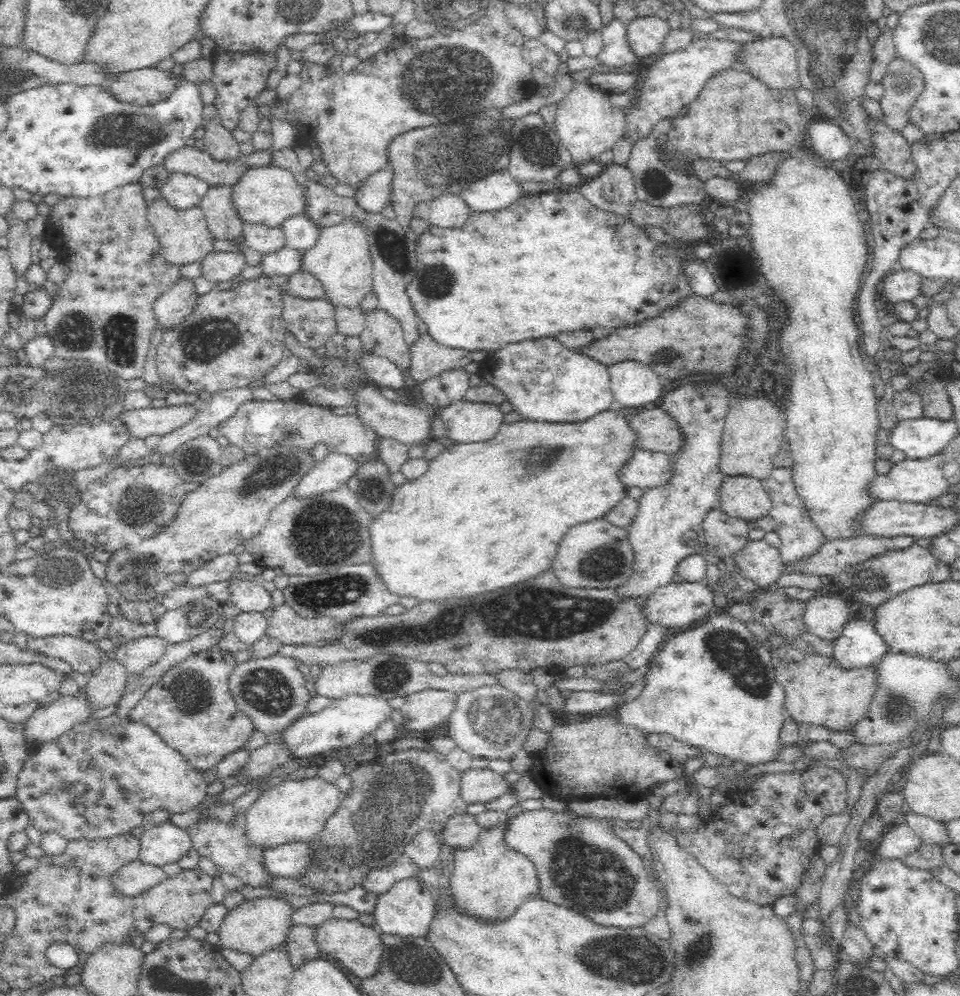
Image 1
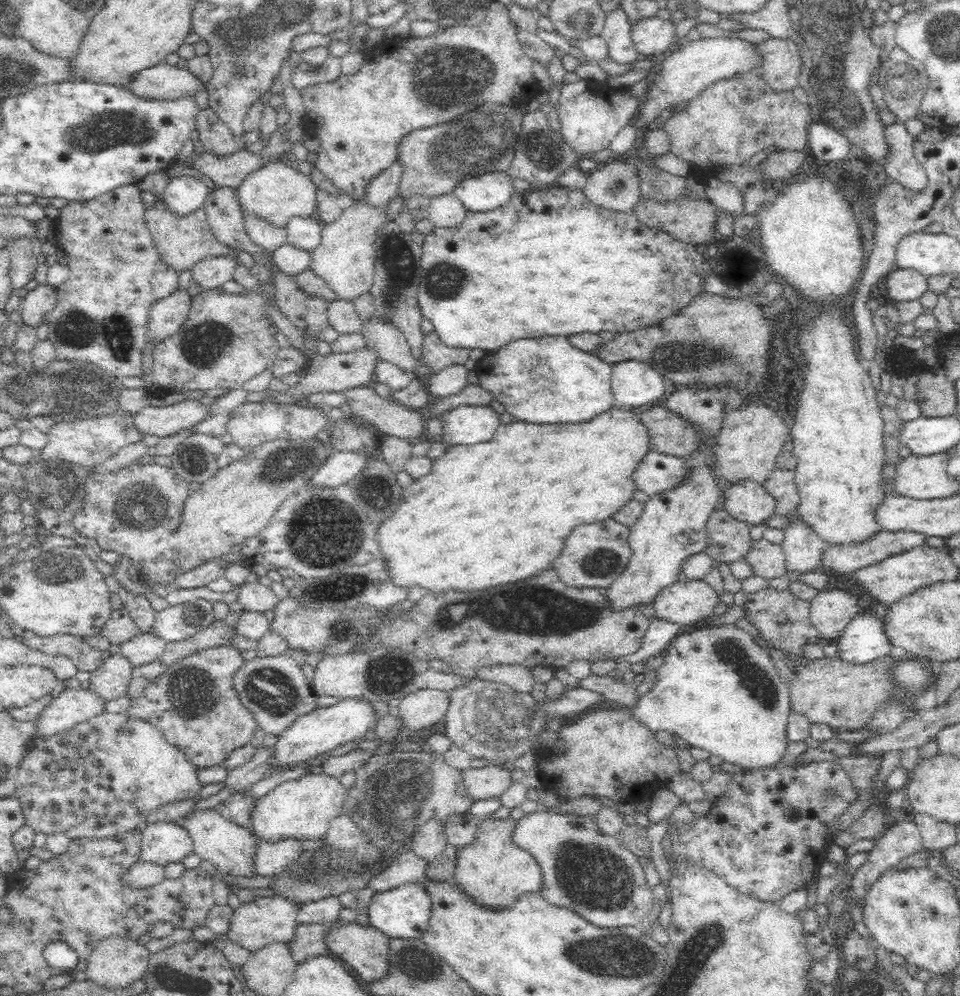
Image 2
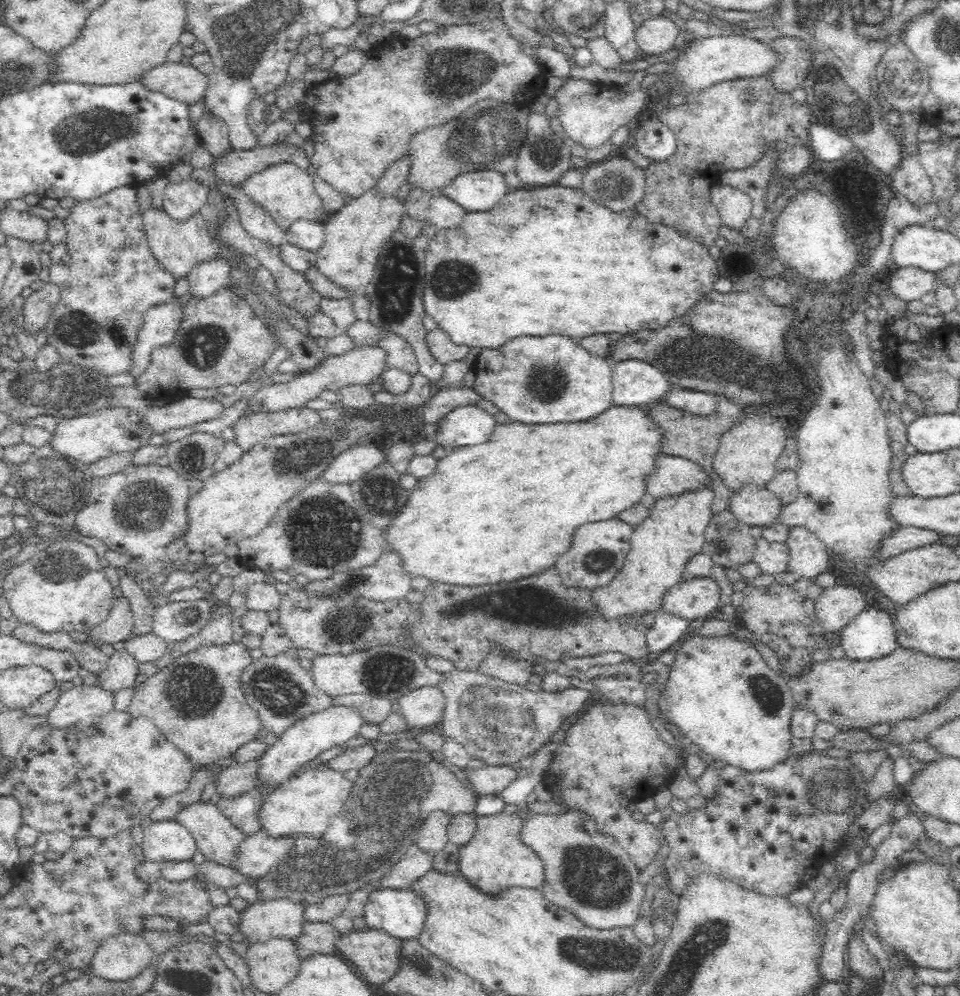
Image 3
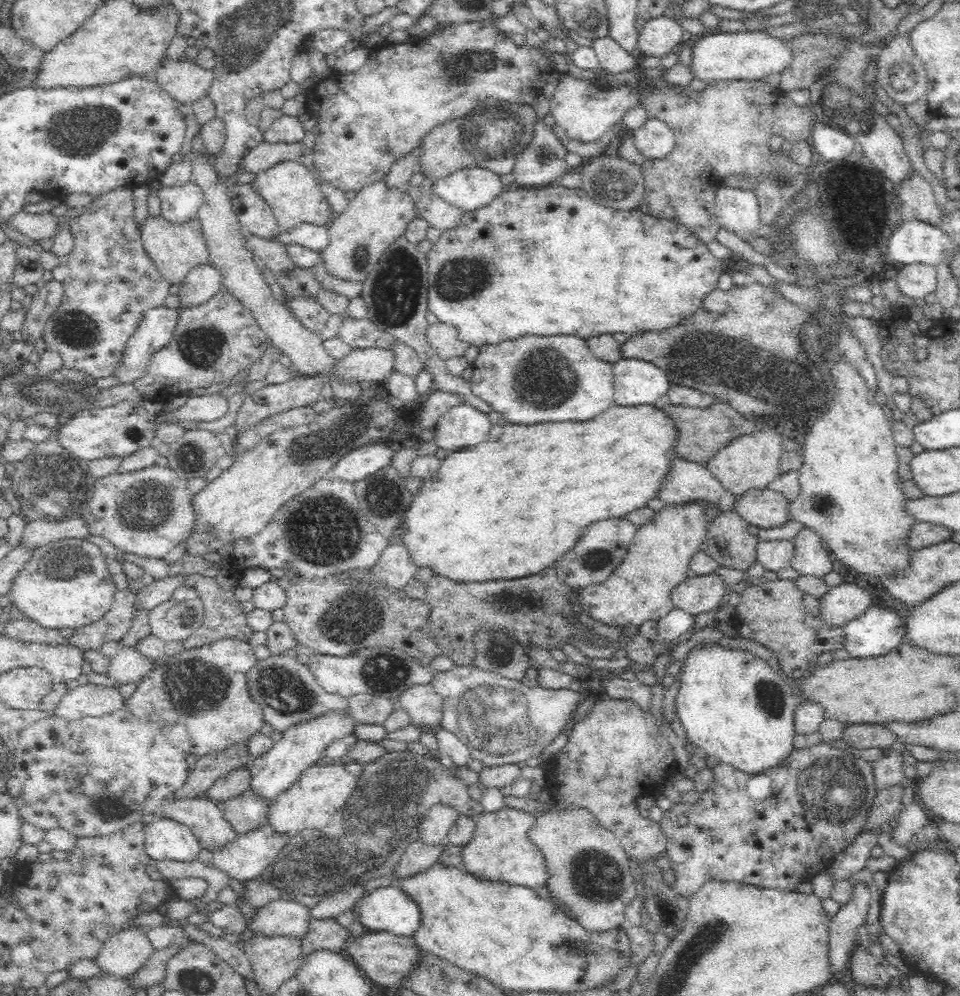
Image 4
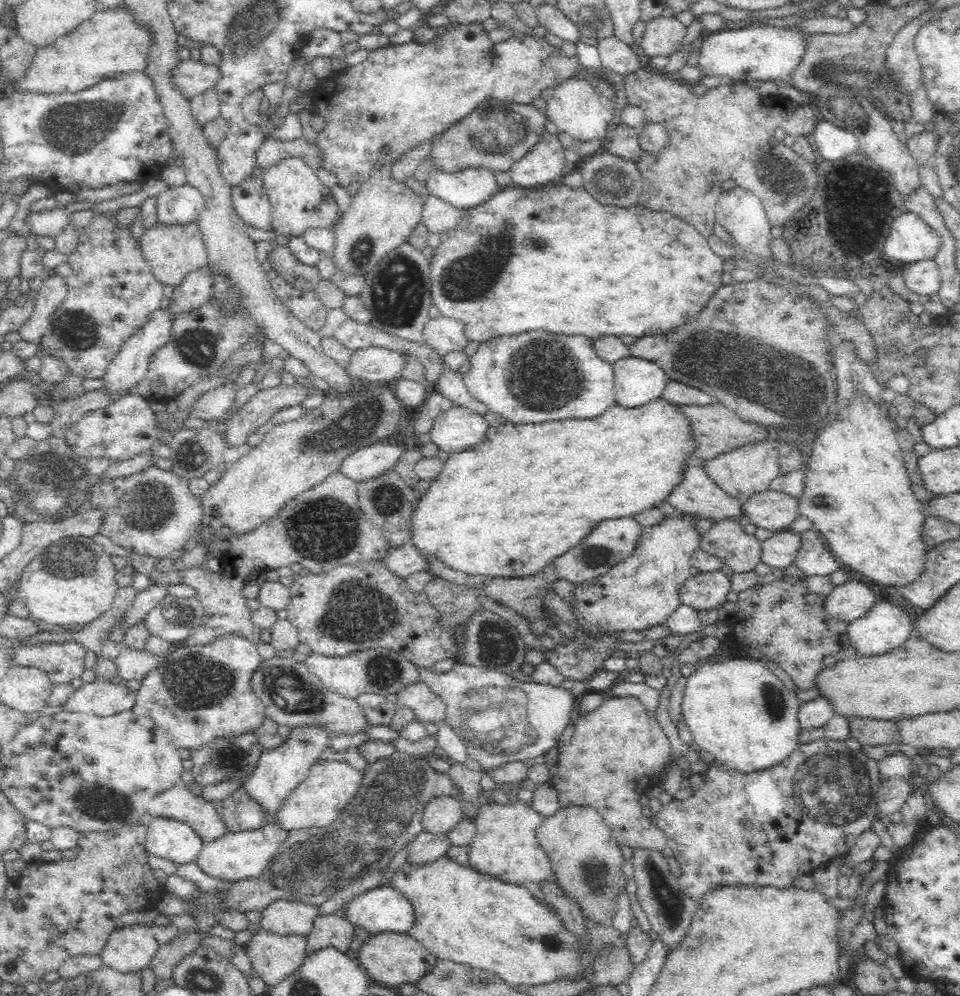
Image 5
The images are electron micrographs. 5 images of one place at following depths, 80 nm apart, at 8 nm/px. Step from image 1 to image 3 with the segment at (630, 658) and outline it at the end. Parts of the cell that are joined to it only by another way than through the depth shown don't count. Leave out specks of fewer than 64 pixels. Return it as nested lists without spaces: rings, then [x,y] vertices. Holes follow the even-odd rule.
[[[666,611],[656,613],[655,620],[646,633],[650,652],[657,655],[676,647],[678,642],[689,635],[690,622],[684,615]]]

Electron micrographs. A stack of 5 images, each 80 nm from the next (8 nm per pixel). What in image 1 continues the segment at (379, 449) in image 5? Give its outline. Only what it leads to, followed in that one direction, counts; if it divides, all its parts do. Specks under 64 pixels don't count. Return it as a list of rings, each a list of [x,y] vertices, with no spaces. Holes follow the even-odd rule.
[[[330,452],[321,462],[317,463],[300,484],[294,488],[294,495],[313,495],[339,489],[358,472],[361,462],[352,455]]]

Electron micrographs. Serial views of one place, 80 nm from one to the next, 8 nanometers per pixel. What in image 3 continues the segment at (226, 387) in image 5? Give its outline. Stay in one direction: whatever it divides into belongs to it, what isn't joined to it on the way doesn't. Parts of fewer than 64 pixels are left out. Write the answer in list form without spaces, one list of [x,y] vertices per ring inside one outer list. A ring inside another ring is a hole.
[[[187,397],[168,405],[150,406],[144,413],[144,423],[150,425],[152,434],[164,434],[172,429],[184,428],[197,422],[216,420],[224,414],[222,401]]]

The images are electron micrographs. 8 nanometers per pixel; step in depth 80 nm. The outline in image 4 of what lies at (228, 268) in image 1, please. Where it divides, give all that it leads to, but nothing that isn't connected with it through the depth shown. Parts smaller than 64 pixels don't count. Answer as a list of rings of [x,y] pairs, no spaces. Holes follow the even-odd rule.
[[[210,263],[193,268],[180,283],[178,310],[204,304],[220,286],[221,274]]]

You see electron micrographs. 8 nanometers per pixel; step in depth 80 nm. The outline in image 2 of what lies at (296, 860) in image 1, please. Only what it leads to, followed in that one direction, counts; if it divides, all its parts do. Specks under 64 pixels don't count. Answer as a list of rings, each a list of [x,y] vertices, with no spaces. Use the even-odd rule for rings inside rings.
[[[255,836],[251,870],[258,876],[272,877],[275,872],[283,871],[286,863],[299,855],[300,849],[298,839],[270,842]]]

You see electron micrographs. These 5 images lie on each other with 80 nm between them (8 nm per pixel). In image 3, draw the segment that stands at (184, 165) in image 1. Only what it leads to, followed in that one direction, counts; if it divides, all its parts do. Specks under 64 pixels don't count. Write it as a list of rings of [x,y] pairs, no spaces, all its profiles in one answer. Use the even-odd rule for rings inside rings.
[[[274,144],[268,146],[256,145],[250,150],[242,150],[238,152],[230,151],[224,157],[216,157],[213,167],[216,176],[226,185],[240,185],[252,174],[262,172],[265,168],[278,163],[294,163],[301,169],[311,170],[311,159],[308,158],[304,149],[290,144]]]

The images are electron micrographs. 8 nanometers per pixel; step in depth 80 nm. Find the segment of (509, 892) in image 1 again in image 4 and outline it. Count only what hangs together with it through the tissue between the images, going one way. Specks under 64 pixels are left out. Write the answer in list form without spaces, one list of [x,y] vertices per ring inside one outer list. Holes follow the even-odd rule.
[[[504,806],[496,812],[482,812],[475,821],[472,840],[462,847],[462,868],[482,879],[527,886],[531,889],[546,885],[550,878],[544,853],[530,840],[529,830],[536,826],[538,817],[526,809]]]

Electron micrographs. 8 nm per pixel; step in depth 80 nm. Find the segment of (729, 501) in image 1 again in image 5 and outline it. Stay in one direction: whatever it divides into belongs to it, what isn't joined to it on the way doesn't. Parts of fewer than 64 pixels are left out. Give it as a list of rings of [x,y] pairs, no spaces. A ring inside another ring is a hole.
[[[770,489],[743,500],[742,509],[748,522],[770,532],[781,532],[790,528],[800,516],[798,497]]]

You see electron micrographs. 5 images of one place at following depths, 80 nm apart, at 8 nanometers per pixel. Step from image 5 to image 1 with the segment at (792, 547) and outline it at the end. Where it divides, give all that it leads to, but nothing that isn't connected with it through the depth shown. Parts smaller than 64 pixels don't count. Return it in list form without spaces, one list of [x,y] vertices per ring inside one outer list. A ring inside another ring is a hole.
[[[751,540],[742,552],[734,557],[734,563],[734,567],[739,567],[744,577],[762,588],[776,583],[778,578],[786,573],[779,548],[772,548],[765,540]]]

